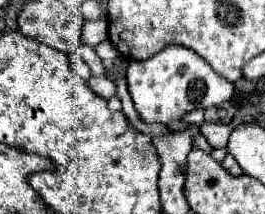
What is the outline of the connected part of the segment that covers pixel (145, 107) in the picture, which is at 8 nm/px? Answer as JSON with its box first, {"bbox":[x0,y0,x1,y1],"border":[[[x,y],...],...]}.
{"bbox":[126,46,234,124],"border":[[[168,46],[148,60],[130,60],[126,80],[134,108],[140,120],[146,124],[170,124],[174,120],[182,120],[184,114],[196,108],[206,110],[210,106],[218,106],[230,100],[234,94],[234,84],[212,72],[208,64],[196,56],[196,52],[180,46]]]}

